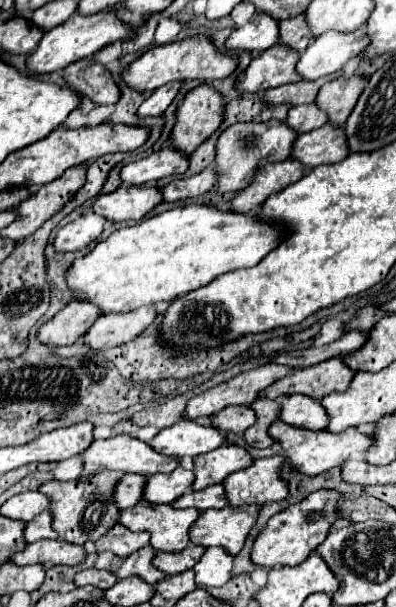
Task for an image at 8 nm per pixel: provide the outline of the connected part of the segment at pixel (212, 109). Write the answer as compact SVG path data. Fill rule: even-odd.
M200 84L190 90L178 106L178 120L172 130L172 148L192 154L204 140L208 140L224 122L224 96L208 86Z

